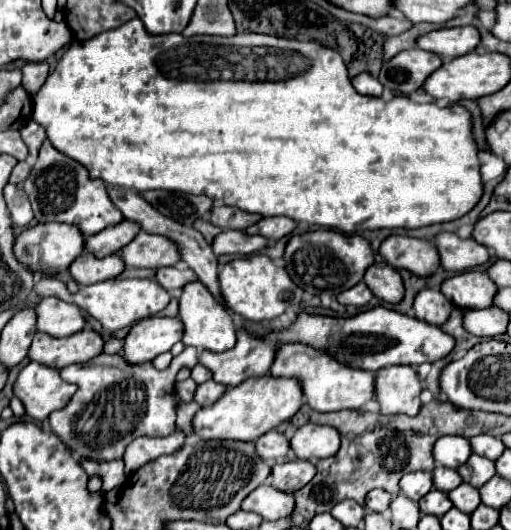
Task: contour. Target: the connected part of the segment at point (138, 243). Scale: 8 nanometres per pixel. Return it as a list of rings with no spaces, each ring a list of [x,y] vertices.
[[[144,230],[138,232],[138,236],[120,250],[126,266],[134,268],[164,268],[164,266],[174,266],[180,262],[178,246],[170,242],[166,236],[152,236],[146,234]]]

